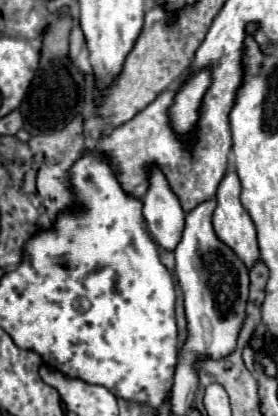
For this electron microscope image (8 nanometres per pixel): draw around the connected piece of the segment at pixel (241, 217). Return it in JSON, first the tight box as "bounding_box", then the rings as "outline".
{"bounding_box":[213,172,259,270],"outline":[[[235,172],[225,174],[225,178],[221,180],[217,188],[217,208],[213,212],[213,228],[215,228],[217,238],[221,238],[221,242],[225,242],[241,258],[241,262],[245,262],[245,268],[249,270],[253,268],[253,262],[259,260],[259,246],[257,246],[257,236],[255,236],[255,224],[245,212],[245,208],[241,206],[239,194],[241,194],[241,182],[237,174]]]}

